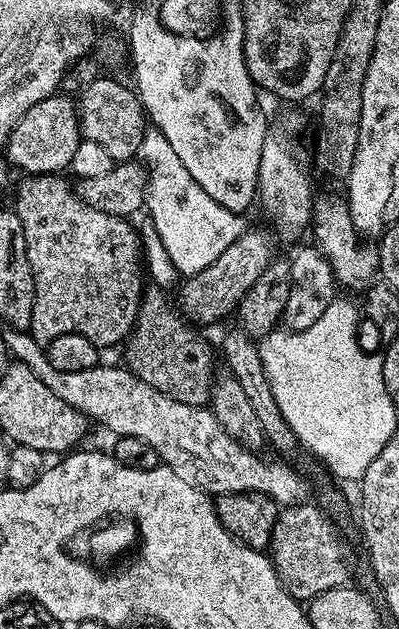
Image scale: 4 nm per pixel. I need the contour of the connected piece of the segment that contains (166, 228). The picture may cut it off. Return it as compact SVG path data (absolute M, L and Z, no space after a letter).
M146 128L139 157L148 169L144 208L149 211L153 220L151 228L159 235L163 247L167 247L167 255L178 274L192 275L211 267L211 263L215 263L215 259L219 259L219 255L245 232L246 218L211 199L211 195L191 179L191 171L179 163L179 155L175 155L171 143L167 143L157 129Z

